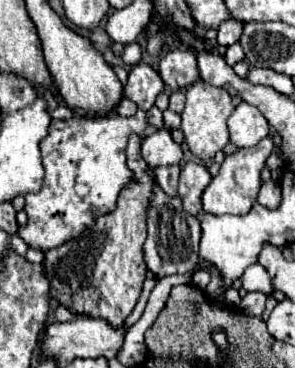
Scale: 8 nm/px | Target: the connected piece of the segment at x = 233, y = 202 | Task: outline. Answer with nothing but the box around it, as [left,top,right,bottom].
[202,135,274,215]

